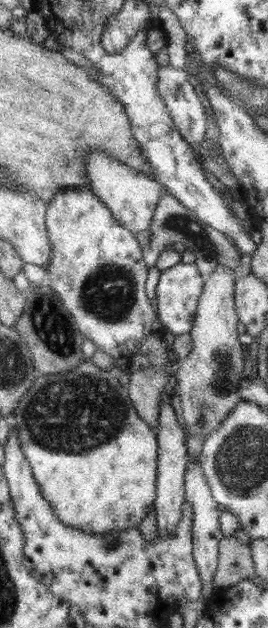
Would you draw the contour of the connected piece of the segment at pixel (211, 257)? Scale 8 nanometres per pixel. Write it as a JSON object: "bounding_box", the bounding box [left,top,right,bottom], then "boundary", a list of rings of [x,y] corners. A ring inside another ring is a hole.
{"bounding_box":[134,193,239,278],"boundary":[[[166,193],[160,196],[156,203],[147,229],[134,234],[134,238],[140,246],[141,256],[147,268],[154,266],[158,254],[164,248],[172,247],[174,243],[184,245],[186,250],[194,254],[195,262],[193,264],[203,278],[208,277],[219,266],[229,267],[236,271],[239,265],[237,249],[226,241],[226,237],[222,233],[205,225],[200,219],[197,219],[195,213],[185,209],[172,195]]]}

